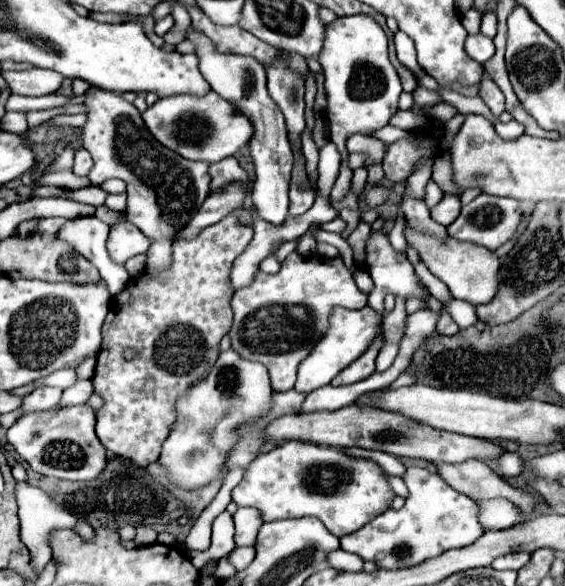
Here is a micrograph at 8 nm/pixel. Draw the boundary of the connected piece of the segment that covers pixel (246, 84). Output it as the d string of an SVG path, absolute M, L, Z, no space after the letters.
M189 26L186 39L194 43L196 55L199 57L199 69L205 81L211 85L211 89L229 101L241 115L251 121L253 125L253 137L249 141L249 153L255 163L255 179L251 189L251 201L257 209L259 217L273 225L281 225L287 219L289 209L289 181L291 181L291 169L293 169L293 153L287 141L285 133L285 121L281 117L281 111L277 105L273 105L273 99L267 93L265 87L265 69L253 61L253 57L231 57L223 53L213 53L213 43L200 31Z

